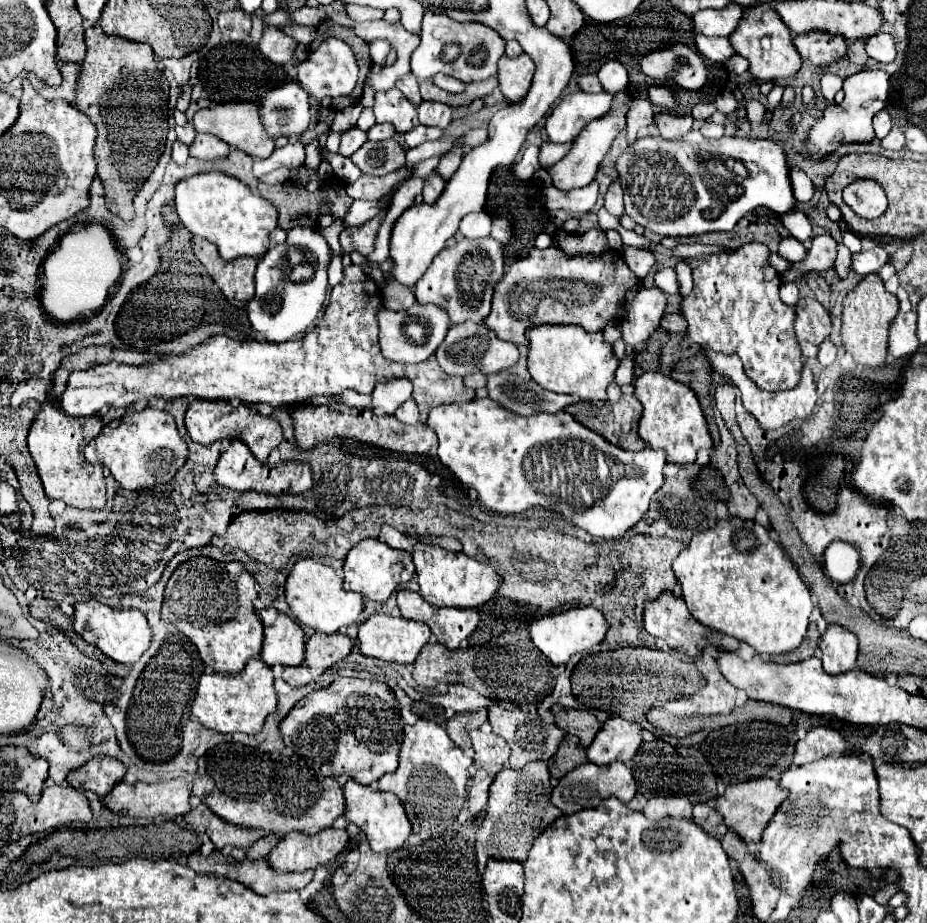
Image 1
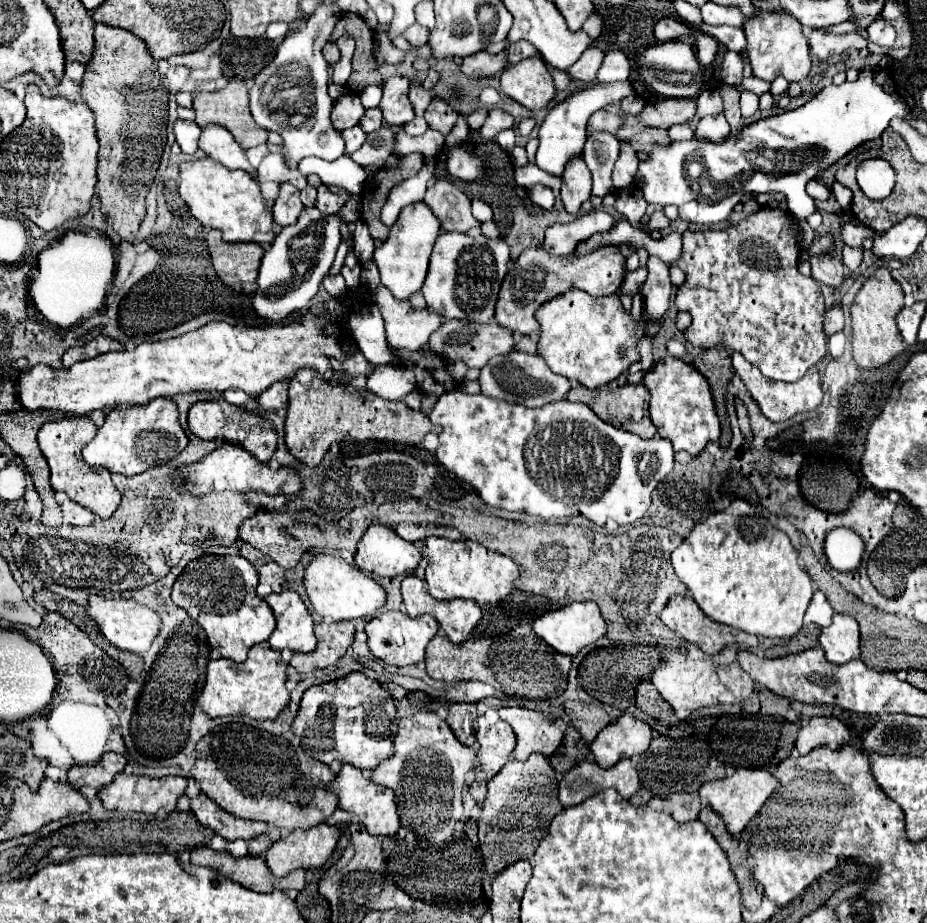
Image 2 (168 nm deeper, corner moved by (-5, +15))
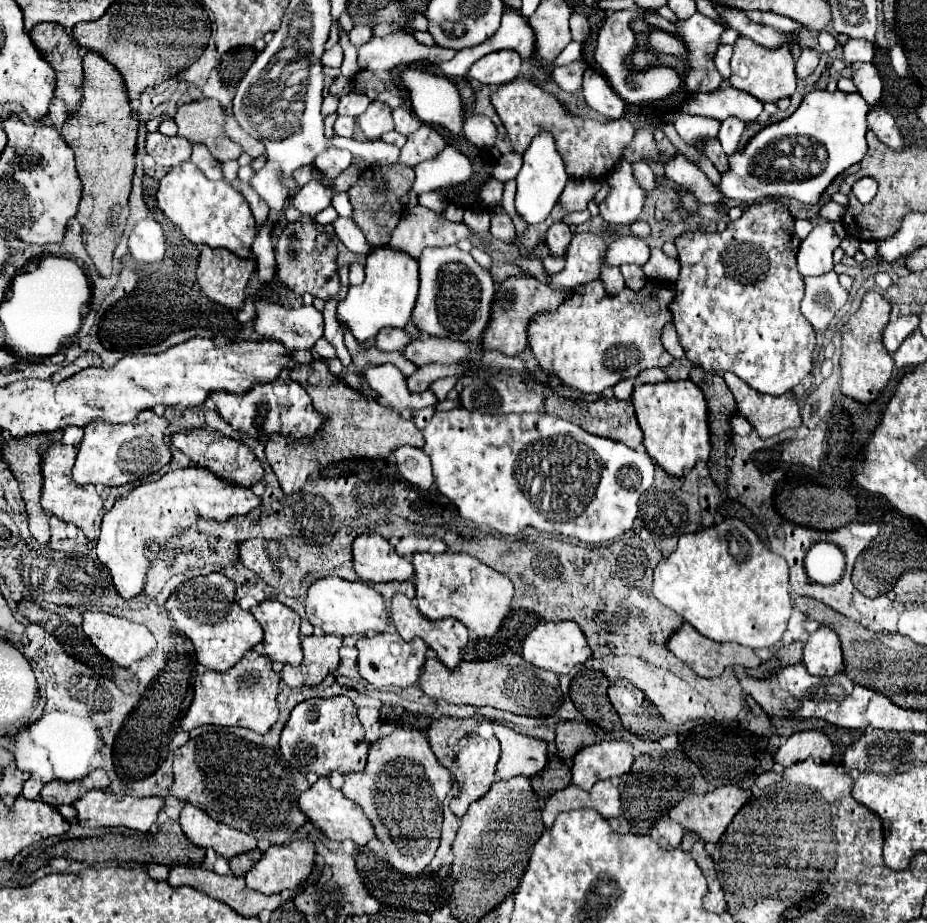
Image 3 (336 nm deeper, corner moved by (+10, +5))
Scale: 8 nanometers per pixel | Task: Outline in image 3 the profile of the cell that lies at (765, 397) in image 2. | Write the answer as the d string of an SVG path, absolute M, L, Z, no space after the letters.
M725 372L723 380L735 396L737 410L749 420L761 438L771 438L785 428L801 426L797 396L791 390L781 396L765 396L731 372Z

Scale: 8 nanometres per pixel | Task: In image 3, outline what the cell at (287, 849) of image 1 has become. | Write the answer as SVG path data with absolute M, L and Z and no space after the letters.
M293 840L289 844L269 846L267 852L261 856L261 860L245 874L245 880L251 890L263 892L263 894L283 892L287 888L293 890L303 880L307 880L307 876L313 870L313 862L315 862L315 844L311 840Z

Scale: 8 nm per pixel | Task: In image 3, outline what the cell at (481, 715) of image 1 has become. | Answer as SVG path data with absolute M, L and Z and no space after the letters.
M441 716L439 720L433 720L429 730L427 730L427 738L431 744L431 750L435 752L437 760L451 768L455 762L455 748L459 738L463 738L465 734L473 732L477 726L477 722L471 720L459 720L459 718L449 718L449 716Z

